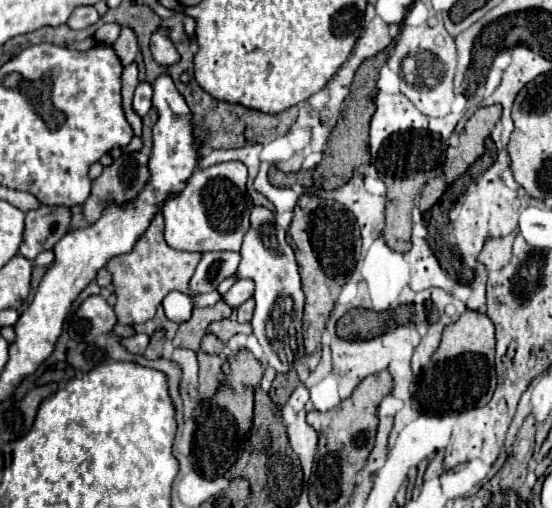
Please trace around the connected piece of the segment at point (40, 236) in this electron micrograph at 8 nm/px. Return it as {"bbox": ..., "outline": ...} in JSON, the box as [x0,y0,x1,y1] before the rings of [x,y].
{"bbox":[19,205,71,259],"outline":[[[39,205],[25,215],[25,235],[19,253],[27,259],[35,259],[41,251],[53,249],[53,245],[71,229],[71,207]]]}

